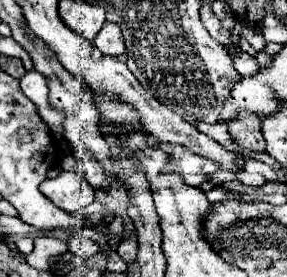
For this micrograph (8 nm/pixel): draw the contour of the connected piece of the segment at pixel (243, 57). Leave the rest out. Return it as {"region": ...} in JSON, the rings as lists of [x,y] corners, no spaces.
{"region":[[[233,52],[235,54],[235,70],[241,76],[253,76],[259,72],[259,64],[255,60],[255,56],[247,56],[245,52]]]}

